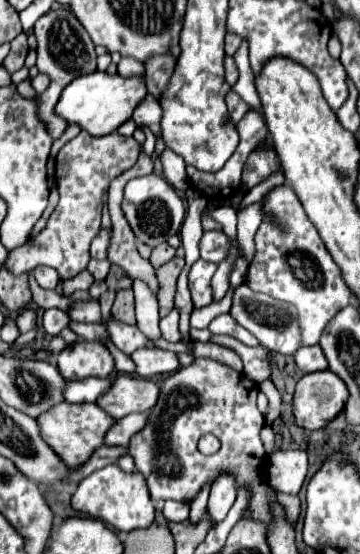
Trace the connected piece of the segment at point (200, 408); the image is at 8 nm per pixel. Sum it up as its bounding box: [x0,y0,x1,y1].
[128,358,300,524]

